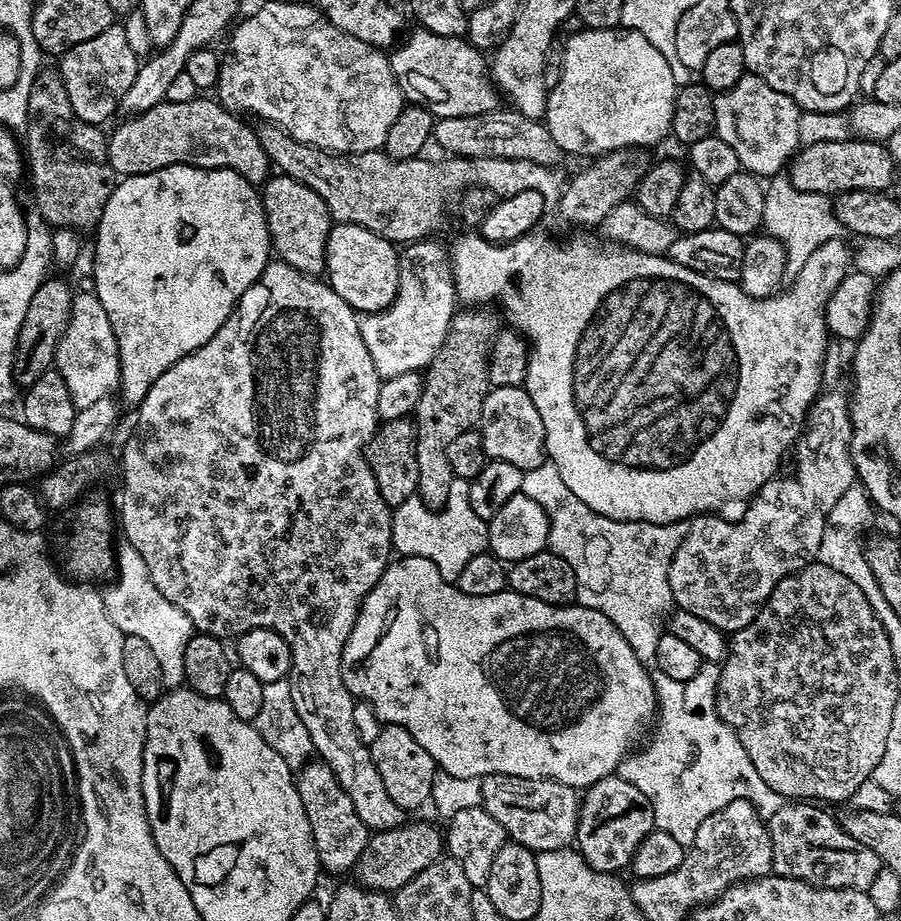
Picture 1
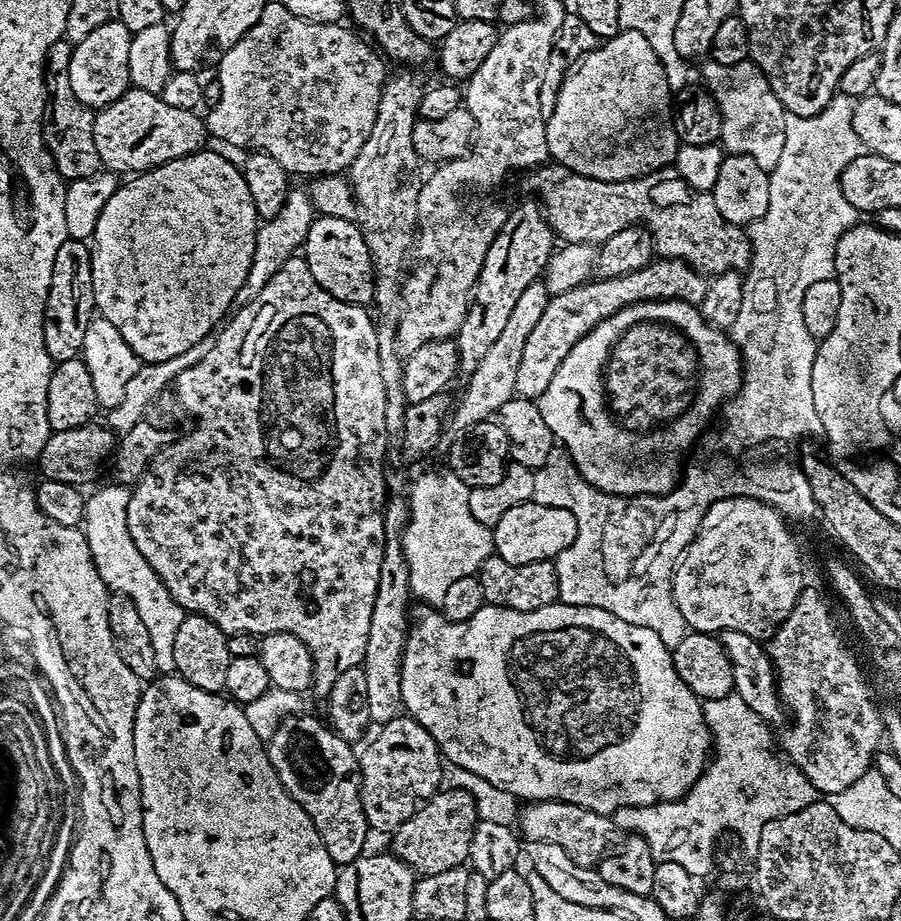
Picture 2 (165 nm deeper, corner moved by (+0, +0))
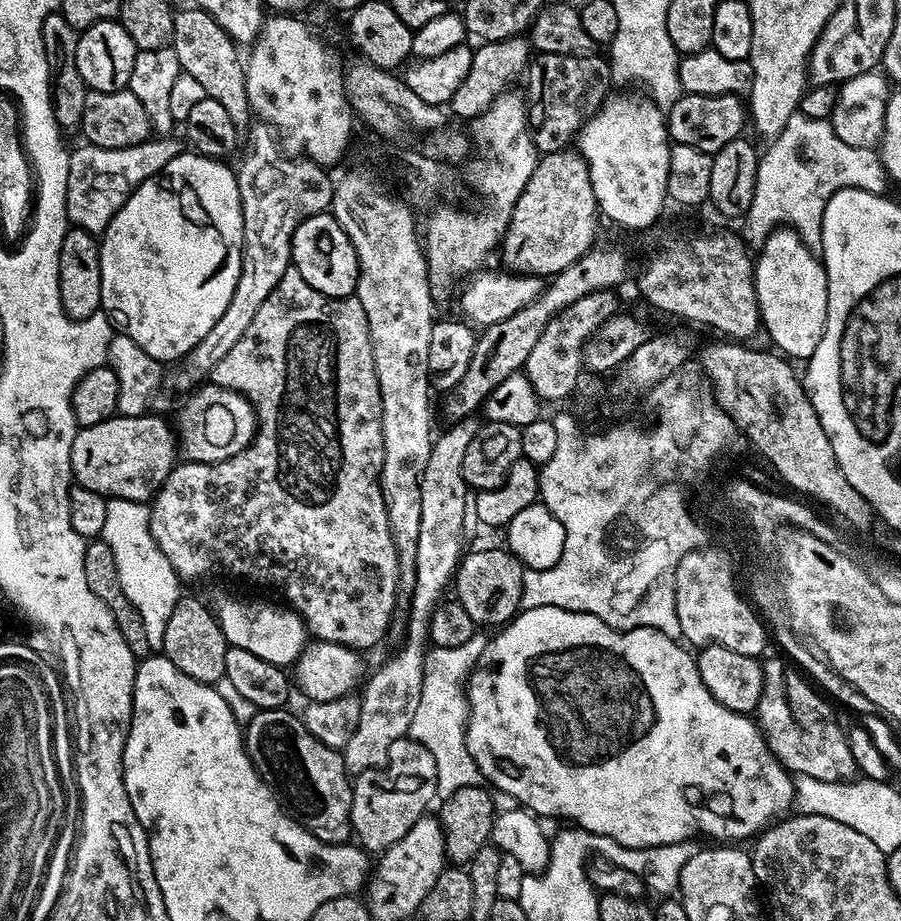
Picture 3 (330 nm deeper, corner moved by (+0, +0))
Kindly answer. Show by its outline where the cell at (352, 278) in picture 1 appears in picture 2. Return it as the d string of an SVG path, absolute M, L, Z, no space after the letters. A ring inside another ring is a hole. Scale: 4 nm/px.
M317 215L305 236L302 255L310 266L310 274L314 274L314 282L318 282L322 290L342 302L365 306L373 303L376 295L376 269L359 223L346 218Z

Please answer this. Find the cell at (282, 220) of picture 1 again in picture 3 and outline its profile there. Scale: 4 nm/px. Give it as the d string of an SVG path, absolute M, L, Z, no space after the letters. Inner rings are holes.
M190 6L175 13L173 18L173 36L170 47L178 54L180 71L191 74L202 86L205 97L220 102L230 114L233 126L238 130L249 127L248 95L244 77L245 61L241 49L235 40L228 36L226 30L202 8Z

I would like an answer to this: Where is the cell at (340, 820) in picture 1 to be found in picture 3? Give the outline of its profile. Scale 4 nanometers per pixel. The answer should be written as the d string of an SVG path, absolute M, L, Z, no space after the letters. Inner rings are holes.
M287 707L261 708L257 711L244 732L244 746L258 774L276 793L281 804L298 823L310 830L314 838L327 844L345 843L353 835L352 830L352 786L350 773L344 765L343 755L337 749L324 745L307 729L303 719Z

